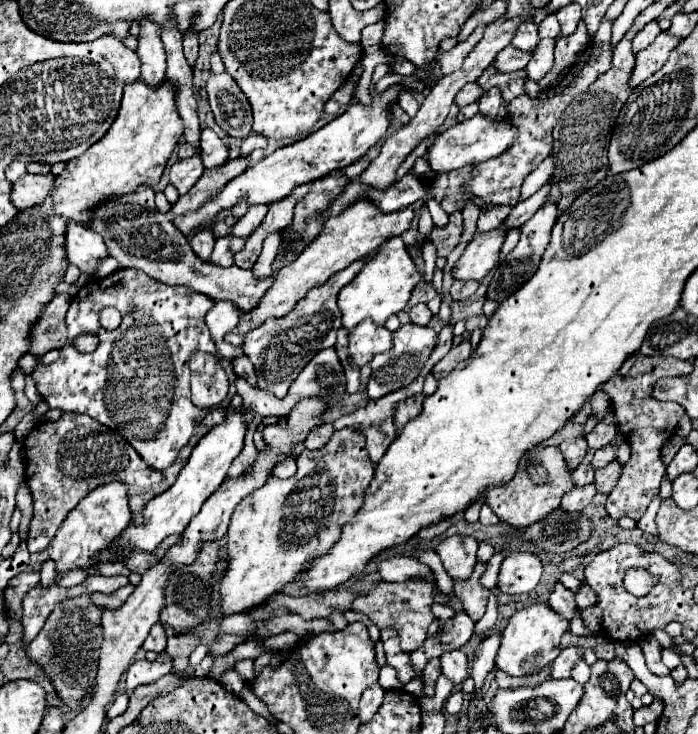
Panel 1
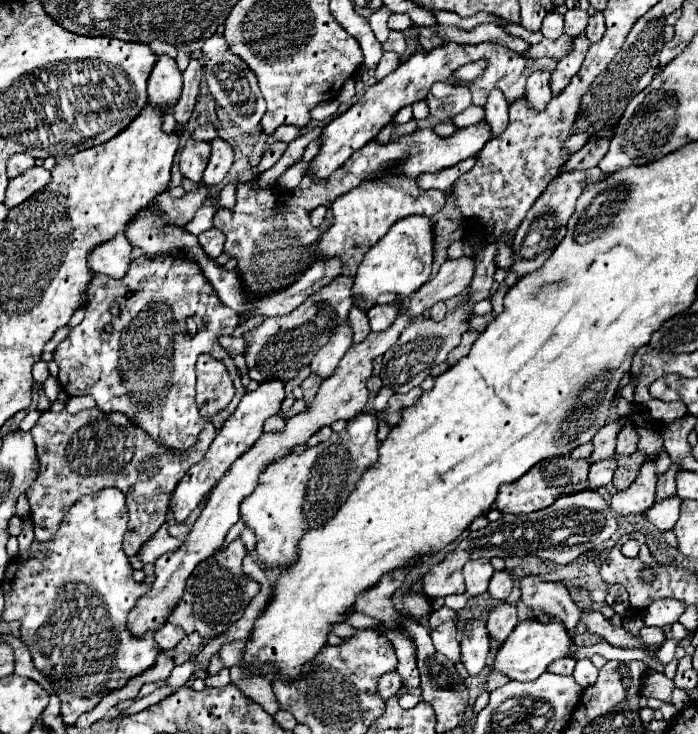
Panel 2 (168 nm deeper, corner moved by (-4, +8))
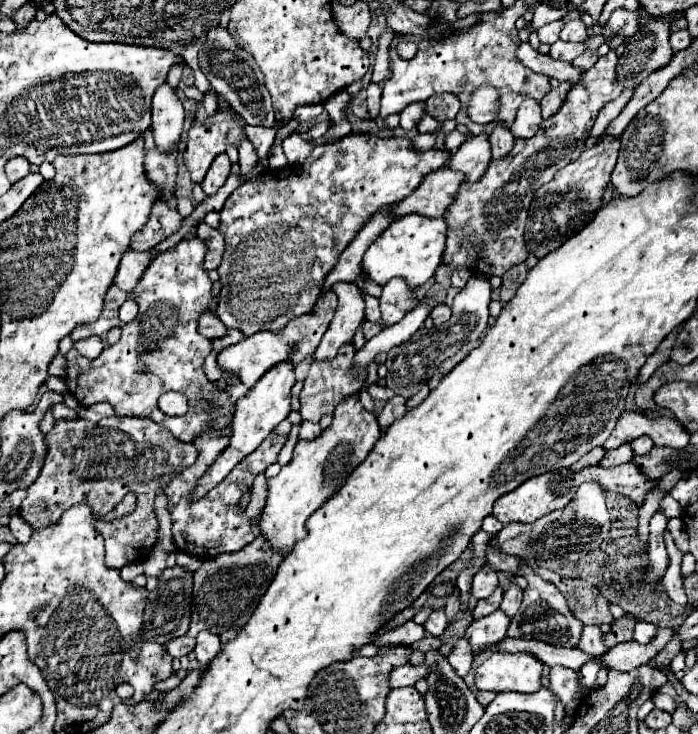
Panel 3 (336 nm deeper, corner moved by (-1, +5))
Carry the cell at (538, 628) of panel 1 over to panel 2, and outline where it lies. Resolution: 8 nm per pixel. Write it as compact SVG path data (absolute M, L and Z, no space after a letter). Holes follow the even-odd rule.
M527 618L527 620L519 622L515 626L515 630L509 634L509 638L499 646L493 668L497 672L507 674L511 680L525 682L525 680L539 678L547 670L547 666L557 658L563 658L563 656L583 658L583 652L587 652L587 658L591 658L593 654L603 654L607 648L609 648L609 644L605 644L605 640L601 640L599 644L587 646L587 648L575 646L567 634L567 628L557 618L551 618L549 622L541 622L537 618Z

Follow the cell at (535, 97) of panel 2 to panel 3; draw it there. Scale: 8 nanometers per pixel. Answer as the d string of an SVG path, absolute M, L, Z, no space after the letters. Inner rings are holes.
M526 99L520 109L518 109L518 115L516 115L516 121L514 125L510 127L512 135L516 139L532 139L538 131L542 123L542 117L540 117L540 103L534 101L534 99Z

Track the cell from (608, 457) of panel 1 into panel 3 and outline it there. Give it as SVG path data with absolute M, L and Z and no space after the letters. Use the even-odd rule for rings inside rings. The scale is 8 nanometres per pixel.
M640 437L640 439L632 441L632 449L634 449L636 455L646 455L652 447L654 447L654 443L652 443L650 437Z

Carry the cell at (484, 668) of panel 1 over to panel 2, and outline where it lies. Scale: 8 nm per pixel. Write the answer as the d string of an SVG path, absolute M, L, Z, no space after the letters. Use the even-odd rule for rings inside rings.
M503 604L503 606L493 608L489 612L489 618L487 618L487 630L489 630L491 640L497 644L503 644L517 622L519 620L517 620L517 608L515 606Z

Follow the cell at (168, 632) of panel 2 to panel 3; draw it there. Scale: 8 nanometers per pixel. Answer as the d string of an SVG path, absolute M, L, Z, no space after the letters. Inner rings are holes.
M184 635L184 637L172 639L166 647L168 647L168 655L172 655L172 657L182 657L182 655L188 655L188 653L194 651L194 647L196 647L196 639Z

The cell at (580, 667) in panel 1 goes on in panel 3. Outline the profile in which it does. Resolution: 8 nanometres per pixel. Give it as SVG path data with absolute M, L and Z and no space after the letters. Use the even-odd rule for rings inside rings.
M590 659L590 663L586 663L586 665L580 669L580 679L582 679L582 683L584 683L586 687L592 687L594 681L596 681L598 671L600 671L600 665Z

